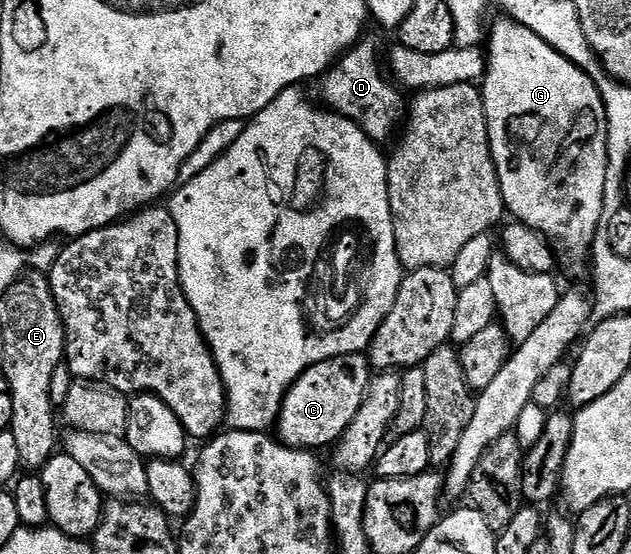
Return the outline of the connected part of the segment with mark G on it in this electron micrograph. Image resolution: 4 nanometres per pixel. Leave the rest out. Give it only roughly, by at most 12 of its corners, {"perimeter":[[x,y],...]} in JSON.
{"perimeter":[[524,24],[480,83],[502,199],[587,265],[604,204],[596,84]]}

